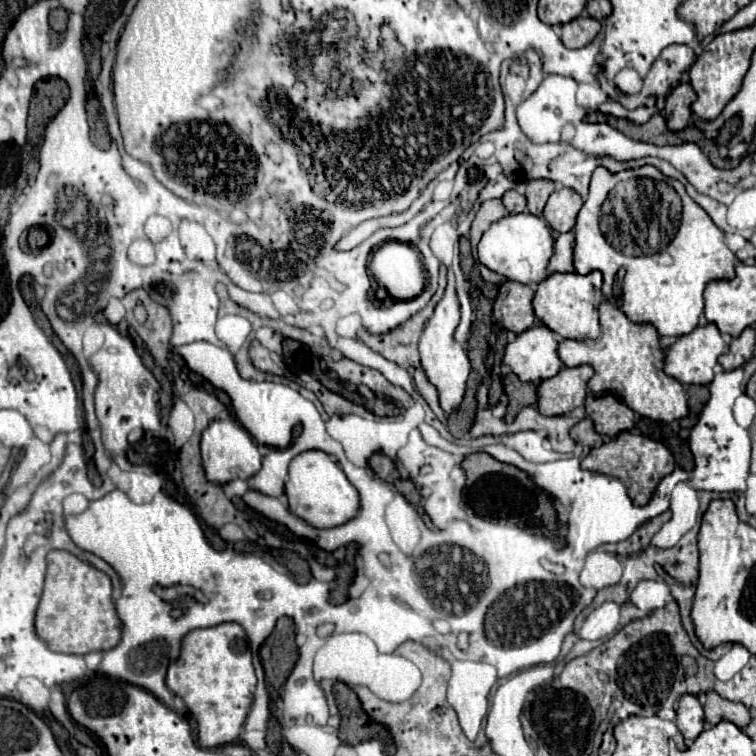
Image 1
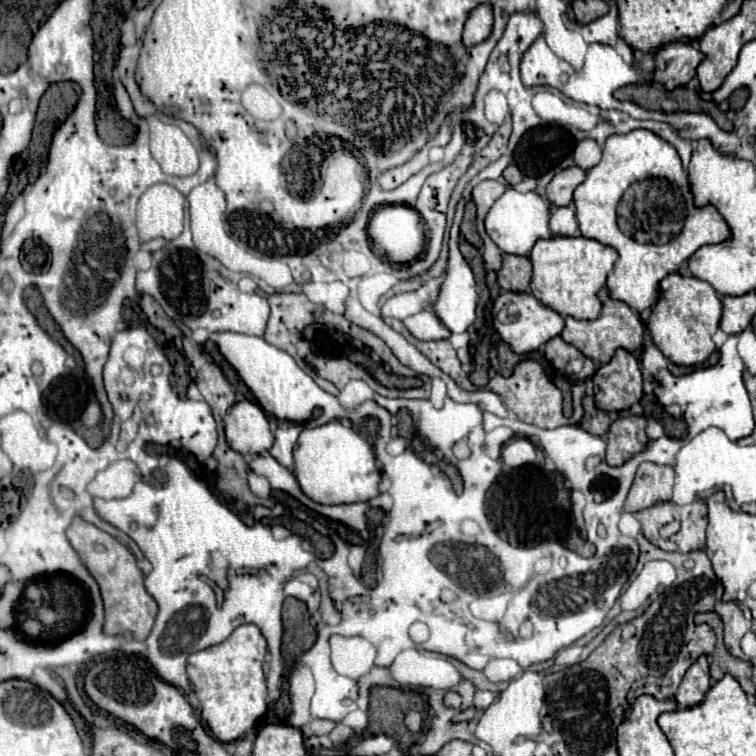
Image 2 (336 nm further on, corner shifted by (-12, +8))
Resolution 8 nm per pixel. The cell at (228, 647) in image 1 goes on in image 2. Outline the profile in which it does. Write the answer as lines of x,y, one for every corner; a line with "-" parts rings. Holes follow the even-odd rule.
244,624
224,642
188,656
188,678
200,700
202,718
220,742
232,742
252,730
266,712
266,678
262,660
266,640
254,624

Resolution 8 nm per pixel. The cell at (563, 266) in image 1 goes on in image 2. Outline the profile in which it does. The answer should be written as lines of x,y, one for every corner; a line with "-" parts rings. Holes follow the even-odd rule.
574,206
554,208
550,214
550,230
552,234
558,234
558,236
578,236
580,228
576,222

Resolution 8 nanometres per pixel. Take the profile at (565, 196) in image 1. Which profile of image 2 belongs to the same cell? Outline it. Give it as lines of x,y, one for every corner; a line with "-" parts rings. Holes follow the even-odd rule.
572,166
572,168
566,168
566,170
558,172
546,188
548,200
554,206
570,206
572,204
572,194
574,194
576,186
584,182
584,178
586,178
586,170
582,170
578,166

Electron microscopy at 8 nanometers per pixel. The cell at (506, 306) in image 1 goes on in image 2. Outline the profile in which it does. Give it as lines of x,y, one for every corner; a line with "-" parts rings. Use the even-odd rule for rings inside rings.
504,254
502,268
498,270
500,288
524,292
530,284
530,276
532,276
532,262
530,262
528,256

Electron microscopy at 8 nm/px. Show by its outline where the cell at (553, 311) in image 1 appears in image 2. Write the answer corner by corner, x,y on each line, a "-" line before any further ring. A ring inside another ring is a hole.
552,236
546,240
536,240
530,252
534,268
530,290
544,306
556,310
560,316
594,320
602,308
596,294
606,284
616,258
614,248
584,236

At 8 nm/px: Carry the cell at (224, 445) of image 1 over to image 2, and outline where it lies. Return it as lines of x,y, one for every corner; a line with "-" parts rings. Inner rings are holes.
250,400
236,402
224,416
224,430
230,448
240,454
262,454
272,448
274,434
264,410

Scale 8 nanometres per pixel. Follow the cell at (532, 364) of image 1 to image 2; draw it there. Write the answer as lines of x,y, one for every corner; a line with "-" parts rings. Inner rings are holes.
506,290
500,292
500,296
494,302
494,318
496,318
494,328
500,332
502,340
516,354
526,354
526,352
538,350
552,336
558,336
564,328
564,318
560,314
556,314
554,310
542,306
530,292
506,292
-
502,314
504,314
504,318
502,318

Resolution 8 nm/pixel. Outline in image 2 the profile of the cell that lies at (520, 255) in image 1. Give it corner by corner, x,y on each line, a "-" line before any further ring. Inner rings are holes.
508,188
494,202
494,206
490,208
490,212
486,216
486,232
502,252
528,256
532,250
532,244
536,244
536,240
552,236
552,232
548,228
548,216
550,216
550,208
536,192
518,192
514,188

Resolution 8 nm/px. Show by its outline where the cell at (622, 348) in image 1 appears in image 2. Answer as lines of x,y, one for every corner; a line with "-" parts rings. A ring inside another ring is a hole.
602,288
598,292
598,298
602,302
602,312
600,312
600,318
596,320
574,320
572,316
566,316
564,318
564,330
562,330
562,338
576,346
584,356
592,358
592,360
598,360
600,364
606,364
612,356
614,356
614,350
616,348
626,348
634,354
640,356
640,350
642,350
642,336
644,336
644,328
640,324
640,318
634,310
630,310
628,304
620,302
620,300
612,300
608,296
608,290

